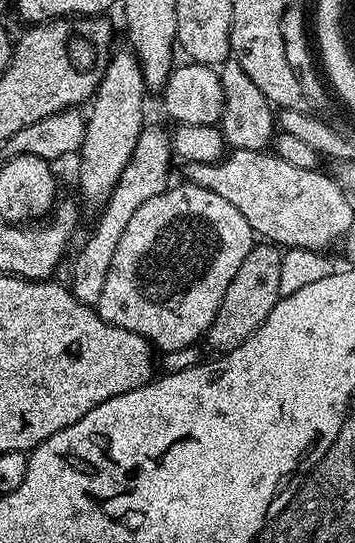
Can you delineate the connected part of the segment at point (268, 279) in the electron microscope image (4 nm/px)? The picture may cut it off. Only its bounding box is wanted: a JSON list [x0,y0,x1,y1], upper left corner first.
[207,243,283,355]

